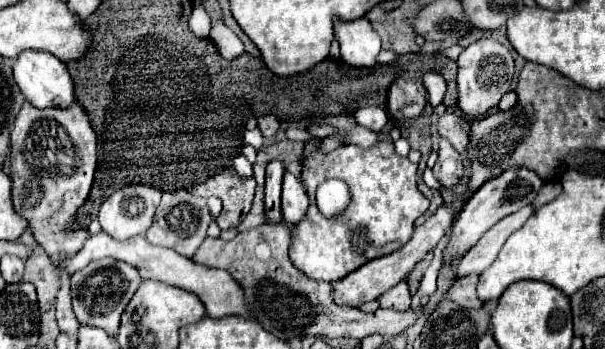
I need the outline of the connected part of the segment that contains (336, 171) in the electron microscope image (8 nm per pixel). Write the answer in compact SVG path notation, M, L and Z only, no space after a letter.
M390 140L376 142L368 150L346 144L328 154L320 154L318 150L310 152L308 144L306 154L302 182L308 196L314 196L318 182L324 182L328 176L342 178L352 192L350 206L338 218L326 220L312 202L304 222L292 228L294 244L290 258L292 264L308 278L326 282L342 280L362 264L402 248L412 238L414 220L428 210L430 200L416 188L418 166L408 158L398 156Z

